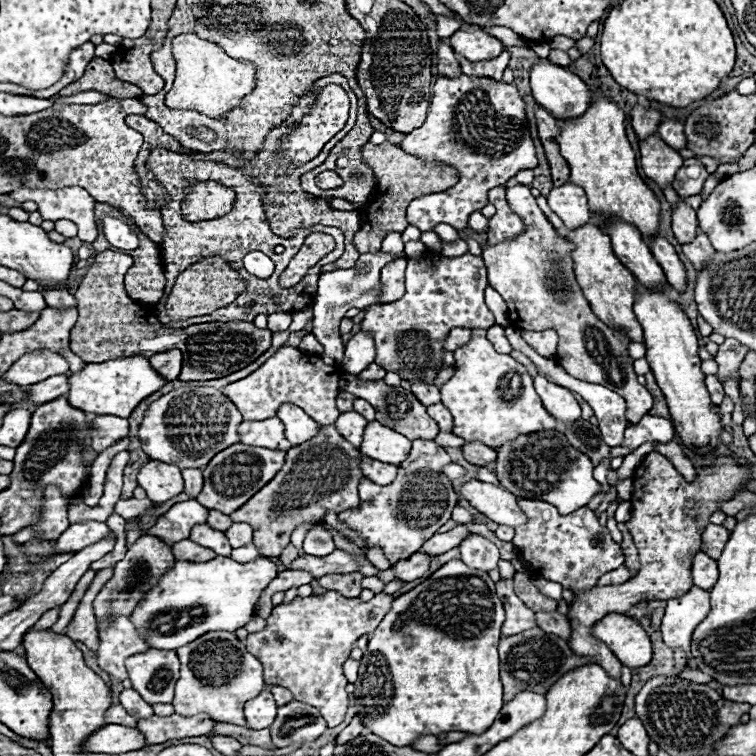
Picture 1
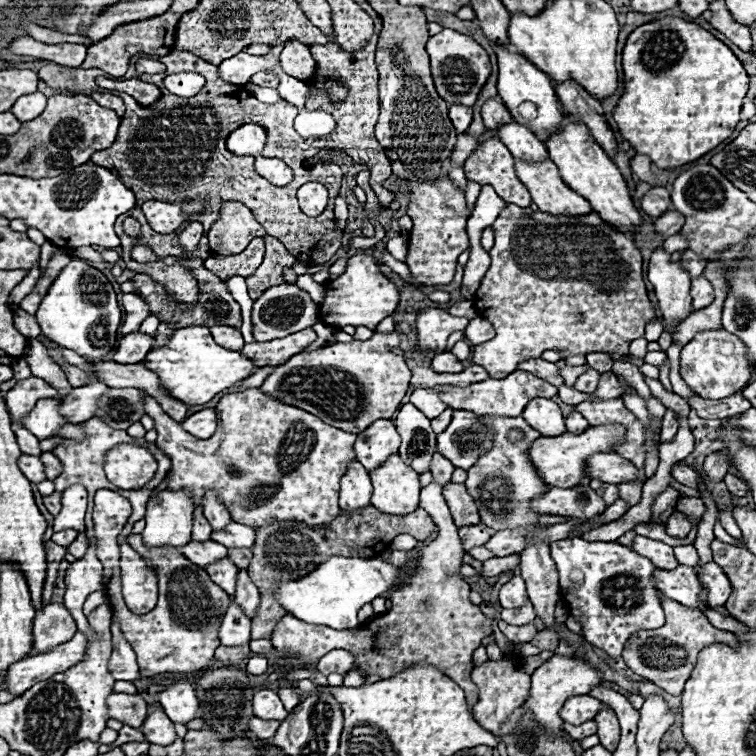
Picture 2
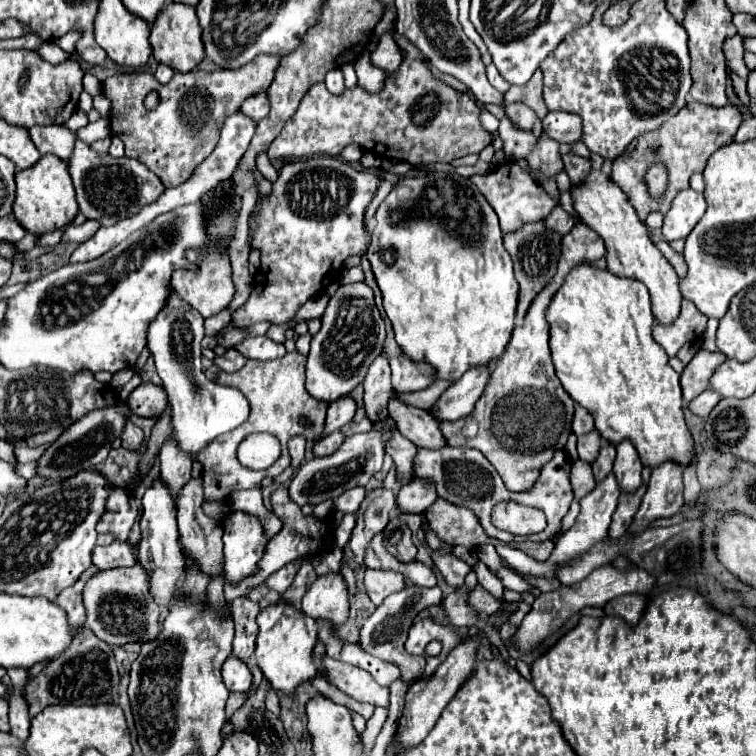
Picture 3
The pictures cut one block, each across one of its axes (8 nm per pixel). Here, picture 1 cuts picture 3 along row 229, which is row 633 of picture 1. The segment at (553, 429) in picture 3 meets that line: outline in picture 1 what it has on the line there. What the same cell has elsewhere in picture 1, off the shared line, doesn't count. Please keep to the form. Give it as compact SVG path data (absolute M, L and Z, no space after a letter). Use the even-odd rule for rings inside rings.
M650 452L638 466L638 478L634 472L634 492L632 492L632 518L626 522L634 544L640 556L640 572L622 586L602 586L590 588L578 594L570 606L568 620L572 624L570 648L574 654L592 656L598 660L598 666L606 670L610 678L620 678L622 664L612 656L612 652L592 636L592 626L610 612L626 612L638 602L644 600L670 600L678 598L692 586L692 560L700 552L702 528L710 524L710 516L720 510L720 504L730 500L734 492L746 490L750 482L750 470L738 462L738 456L720 454L712 464L704 466L694 482L684 480L684 476L672 466L672 462L658 454Z

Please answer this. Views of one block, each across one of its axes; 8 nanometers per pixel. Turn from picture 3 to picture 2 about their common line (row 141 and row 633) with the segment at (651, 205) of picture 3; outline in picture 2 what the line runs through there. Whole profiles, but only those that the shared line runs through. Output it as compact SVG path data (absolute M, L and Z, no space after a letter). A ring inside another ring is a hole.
M660 594L660 598L662 598L662 606L664 606L666 616L668 616L666 624L662 628L658 628L658 630L636 632L634 636L630 636L630 640L624 646L622 660L626 662L626 666L634 674L646 678L648 682L654 682L656 686L664 688L668 694L680 696L682 690L684 690L686 680L690 678L690 672L692 672L702 648L706 648L710 644L718 644L718 642L736 648L738 640L736 640L736 636L732 632L714 628L710 624L710 620L702 612L686 608L686 606L666 598L664 594Z

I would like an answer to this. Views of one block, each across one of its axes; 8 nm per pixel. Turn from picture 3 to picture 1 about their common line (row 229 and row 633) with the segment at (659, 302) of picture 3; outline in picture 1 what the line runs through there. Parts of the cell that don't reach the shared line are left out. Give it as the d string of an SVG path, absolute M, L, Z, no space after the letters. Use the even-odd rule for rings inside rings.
M606 614L592 632L628 668L642 668L652 660L652 642L646 630L624 614Z

